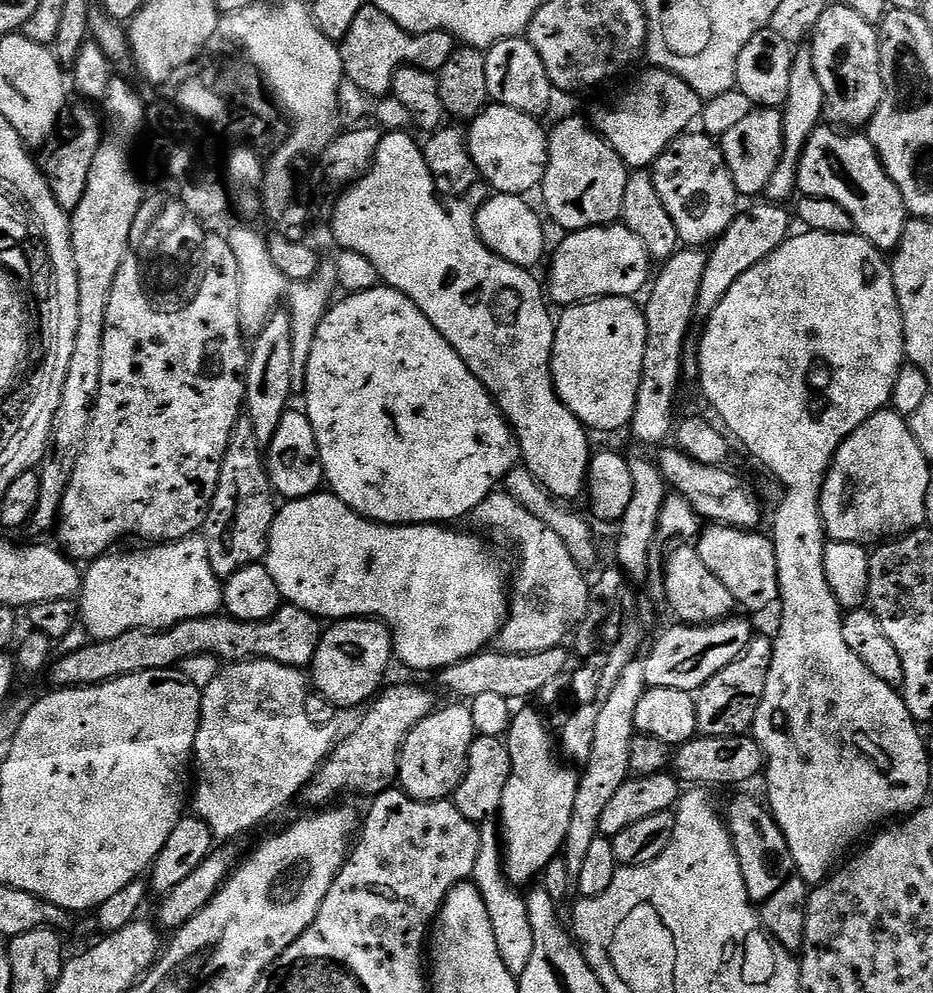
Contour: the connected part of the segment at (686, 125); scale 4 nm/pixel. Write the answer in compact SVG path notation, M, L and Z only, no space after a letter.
M654 67L647 71L641 74L636 89L625 94L621 104L602 109L594 121L596 131L632 170L651 169L653 162L697 123L702 107L702 98L674 74Z

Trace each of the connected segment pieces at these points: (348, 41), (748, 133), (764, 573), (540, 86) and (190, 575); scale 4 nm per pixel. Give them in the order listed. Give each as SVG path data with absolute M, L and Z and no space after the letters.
M366 6L358 10L339 46L346 79L366 90L366 94L384 98L392 91L392 79L398 69L412 64L428 72L439 73L440 68L446 66L450 54L456 51L458 41L448 32L408 32L398 26L394 18L382 14L382 10Z
M753 107L750 114L746 114L743 122L738 122L719 141L724 151L726 166L732 175L732 181L737 193L741 197L756 196L767 193L768 183L778 170L778 162L784 153L784 113L780 108Z
M709 523L707 527L700 536L700 544L695 545L696 553L706 562L706 570L730 590L737 605L745 608L745 613L764 612L772 603L775 605L780 599L780 583L771 539L767 535L759 536L761 533L756 530L730 528L725 524Z
M523 35L499 40L484 52L486 62L486 90L492 104L510 106L510 110L525 112L528 116L539 117L548 108L554 89L538 58L538 50Z
M203 535L187 536L185 540L160 542L148 546L145 552L132 552L129 556L105 554L87 565L82 576L78 603L82 628L89 632L93 641L118 638L131 628L155 628L167 630L178 622L190 618L214 616L222 608L222 580L210 566L210 554L206 554Z

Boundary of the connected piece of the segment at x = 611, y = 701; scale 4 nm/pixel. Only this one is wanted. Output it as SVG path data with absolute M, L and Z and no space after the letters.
M633 658L620 669L600 704L598 723L594 726L594 746L590 746L590 758L583 765L580 776L580 797L574 806L574 818L570 818L570 830L562 849L568 859L572 877L582 874L582 862L589 852L594 838L600 835L600 823L606 806L630 778L630 742L637 736L634 713L642 694L649 689L646 682L646 666L643 659Z

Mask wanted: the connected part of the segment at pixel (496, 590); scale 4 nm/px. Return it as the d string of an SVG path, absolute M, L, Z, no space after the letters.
M321 490L313 496L289 500L279 505L274 528L270 530L268 539L268 555L266 566L270 570L270 578L280 591L281 601L294 605L296 608L306 610L317 618L323 618L328 622L338 620L351 620L353 618L375 618L383 620L392 632L392 643L395 655L408 668L416 672L435 673L441 668L450 666L454 662L462 662L474 654L485 651L488 644L497 639L500 630L508 619L509 585L504 584L504 574L498 561L494 560L490 553L484 549L484 544L476 536L468 532L455 532L455 527L444 524L377 524L375 520L368 520L365 516L359 516L346 502L342 502L331 491Z

